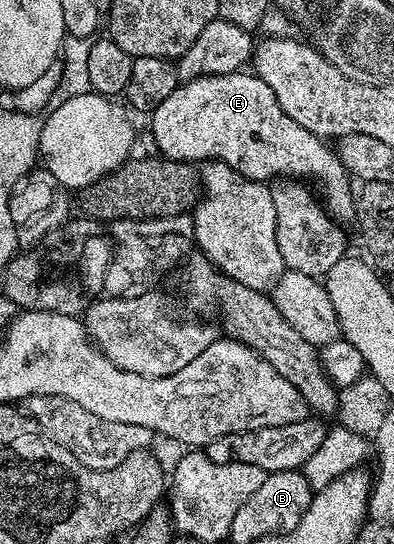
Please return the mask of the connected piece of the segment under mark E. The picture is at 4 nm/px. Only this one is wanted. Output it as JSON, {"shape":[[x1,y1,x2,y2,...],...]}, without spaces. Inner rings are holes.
{"shape":[[250,71,183,80,165,102,155,107,149,120,151,136,162,159,180,162,220,160,241,175,260,182,270,181,276,174,283,178,311,176,310,183,323,191,321,204,332,221,355,219,356,193,353,188,351,192,351,173,338,155,323,145,326,143,320,137,305,130,305,126,297,126,297,122,281,110,277,94,265,86,260,76]]}

